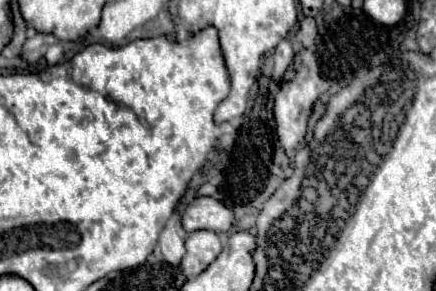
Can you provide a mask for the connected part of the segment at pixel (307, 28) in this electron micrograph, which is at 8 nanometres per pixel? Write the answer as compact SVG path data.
M302 17L300 31L296 33L296 39L302 43L302 47L312 47L316 43L318 31L316 31L316 23L312 17Z

